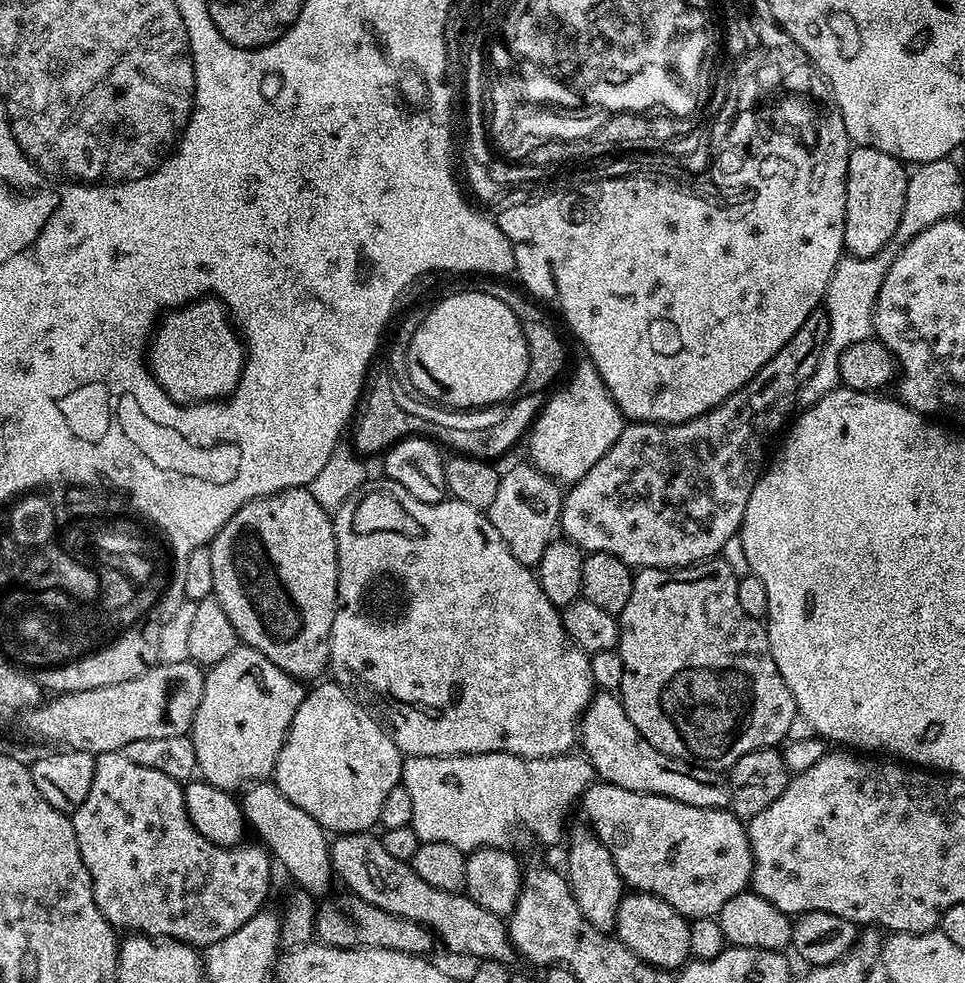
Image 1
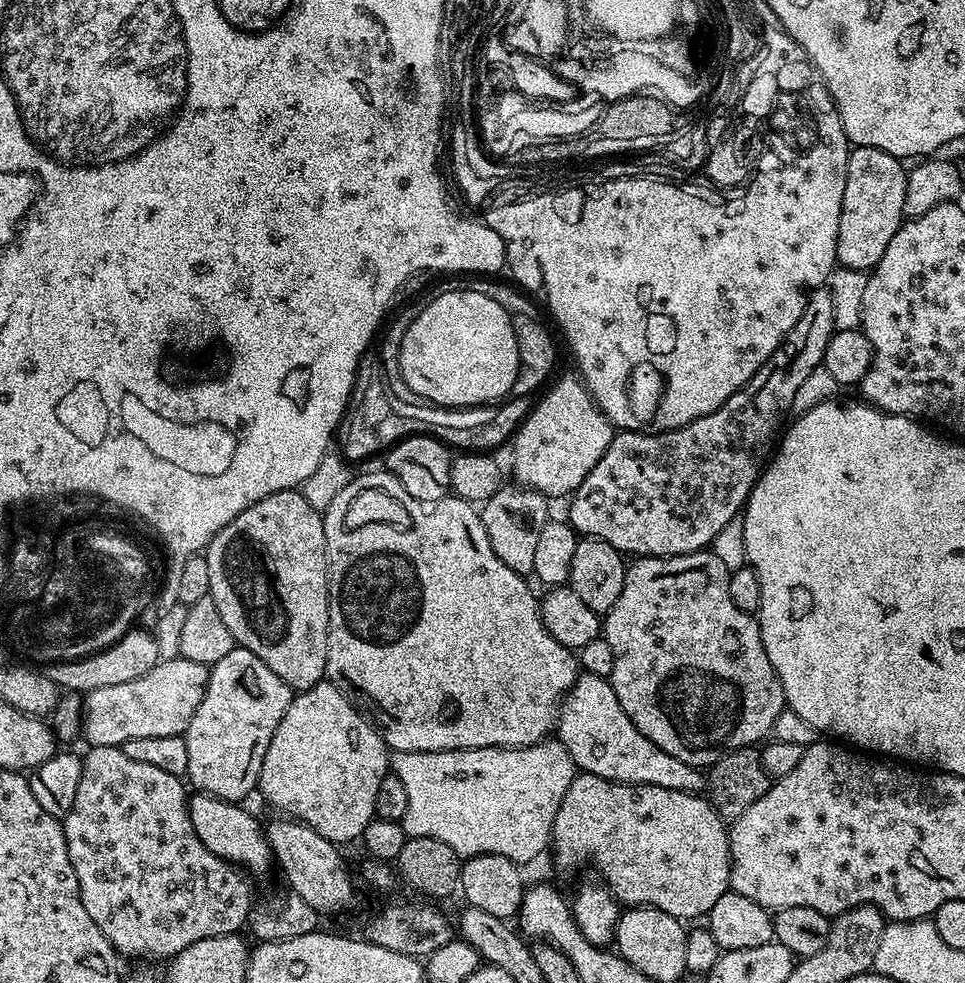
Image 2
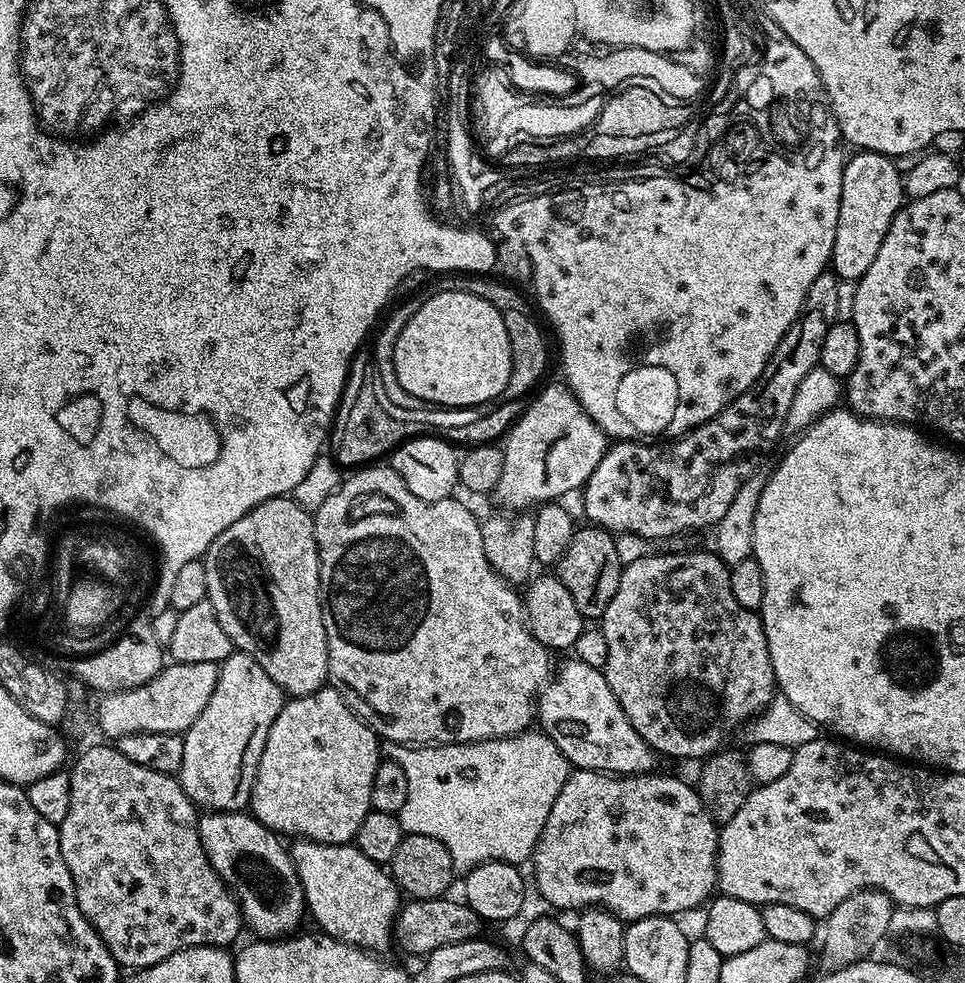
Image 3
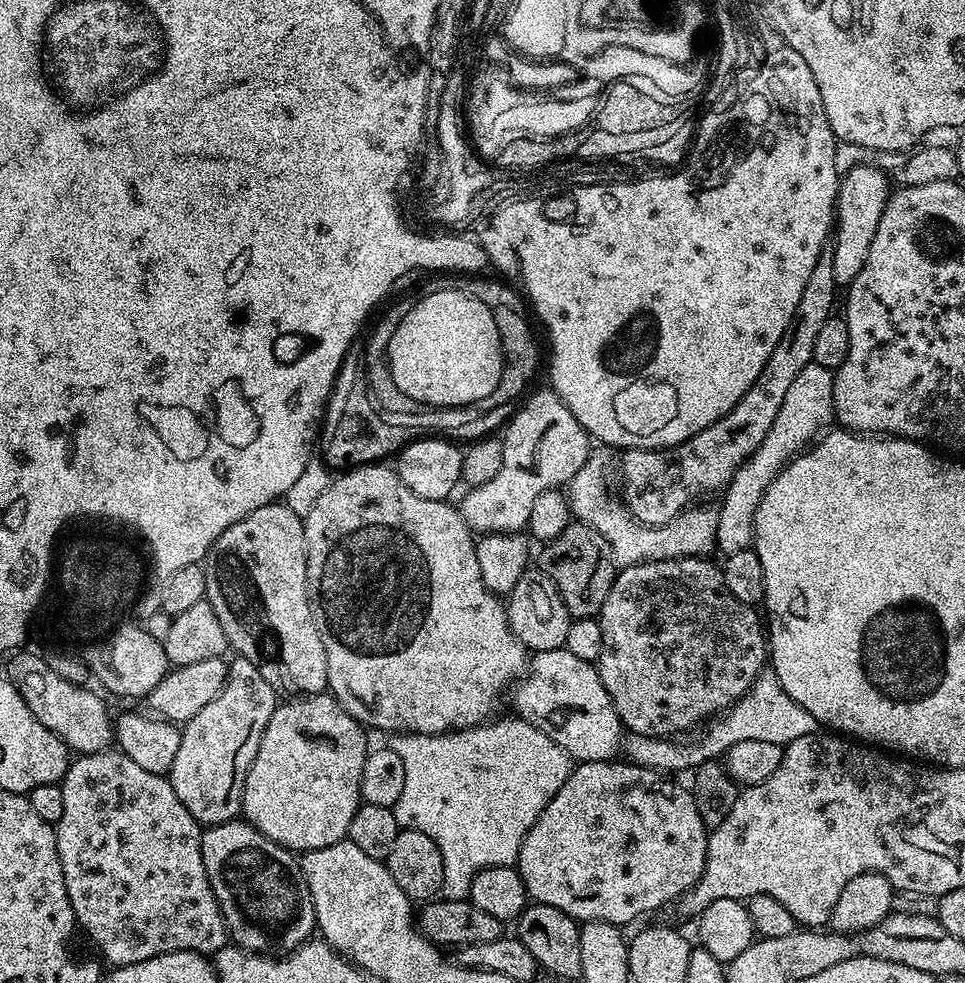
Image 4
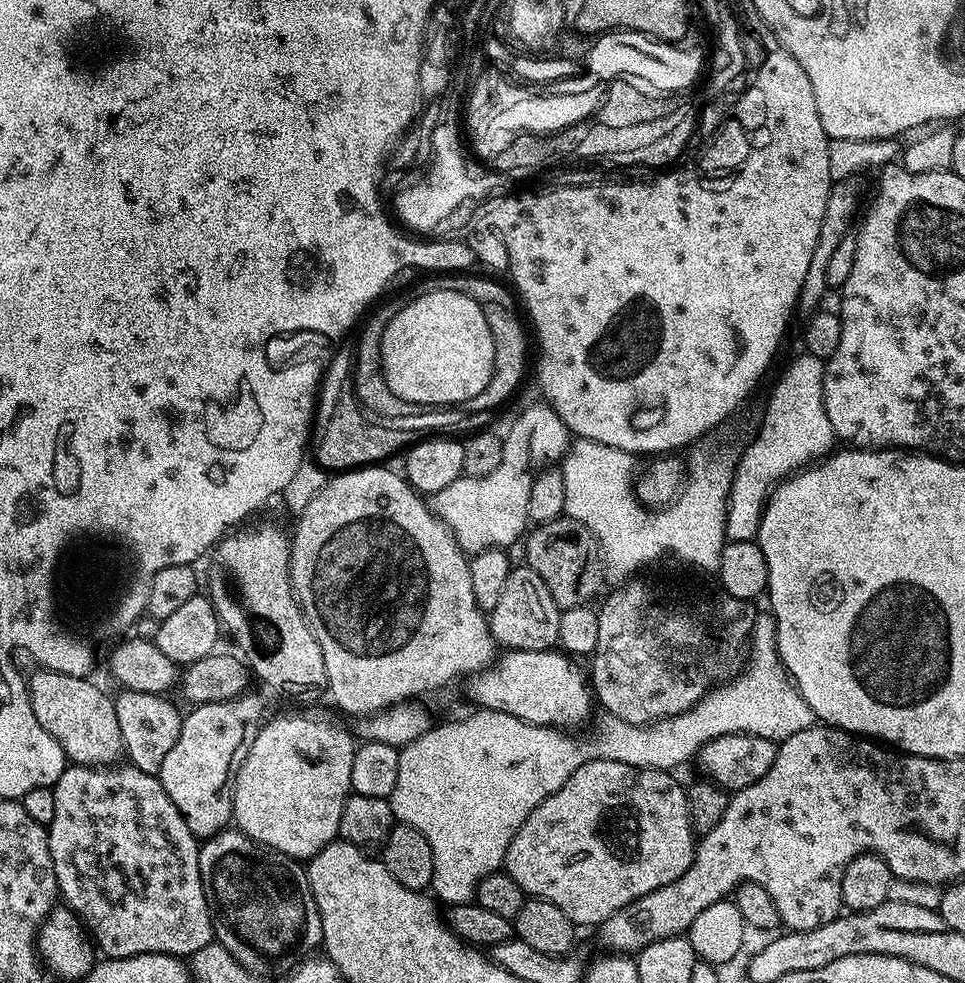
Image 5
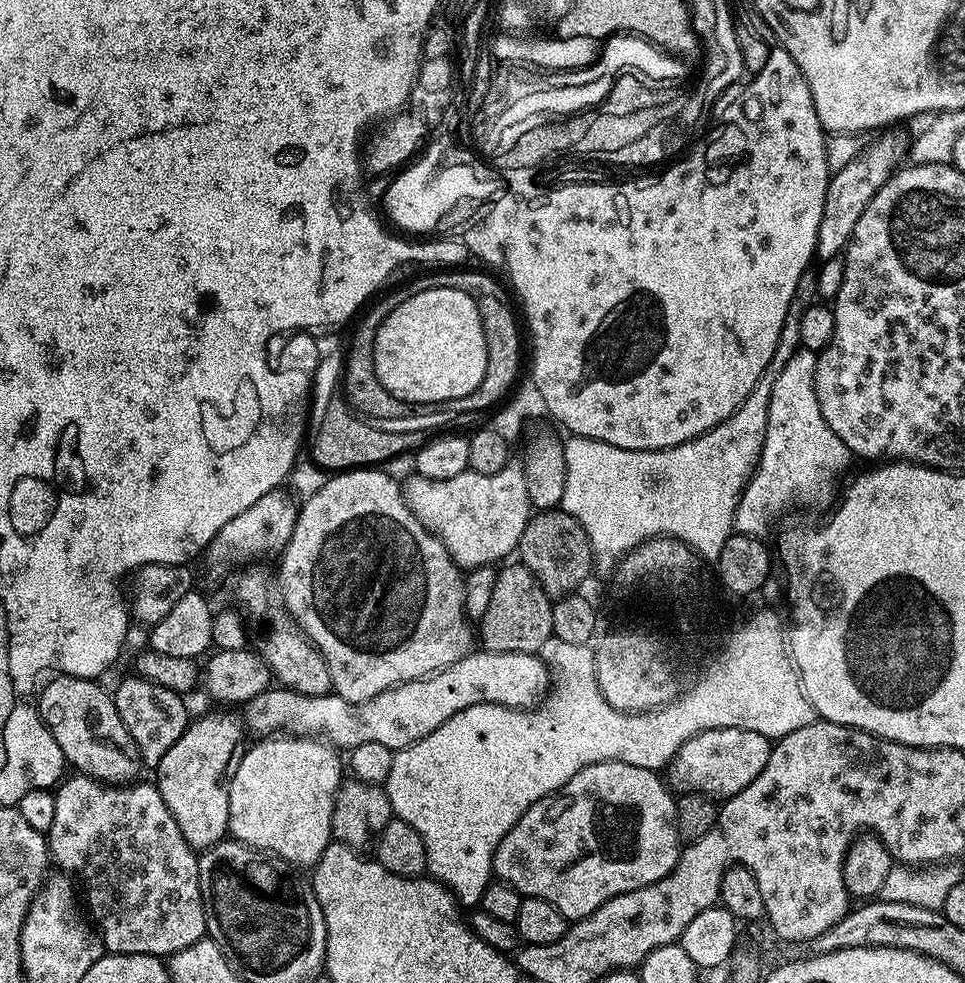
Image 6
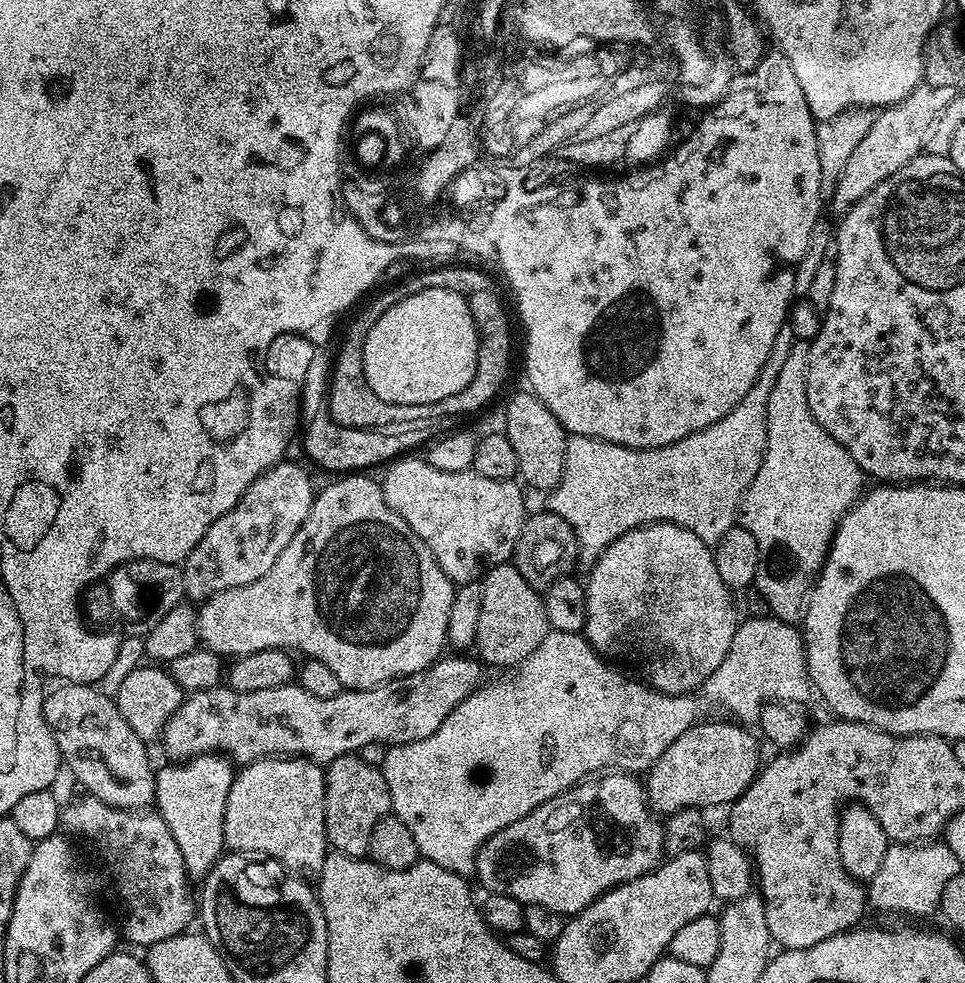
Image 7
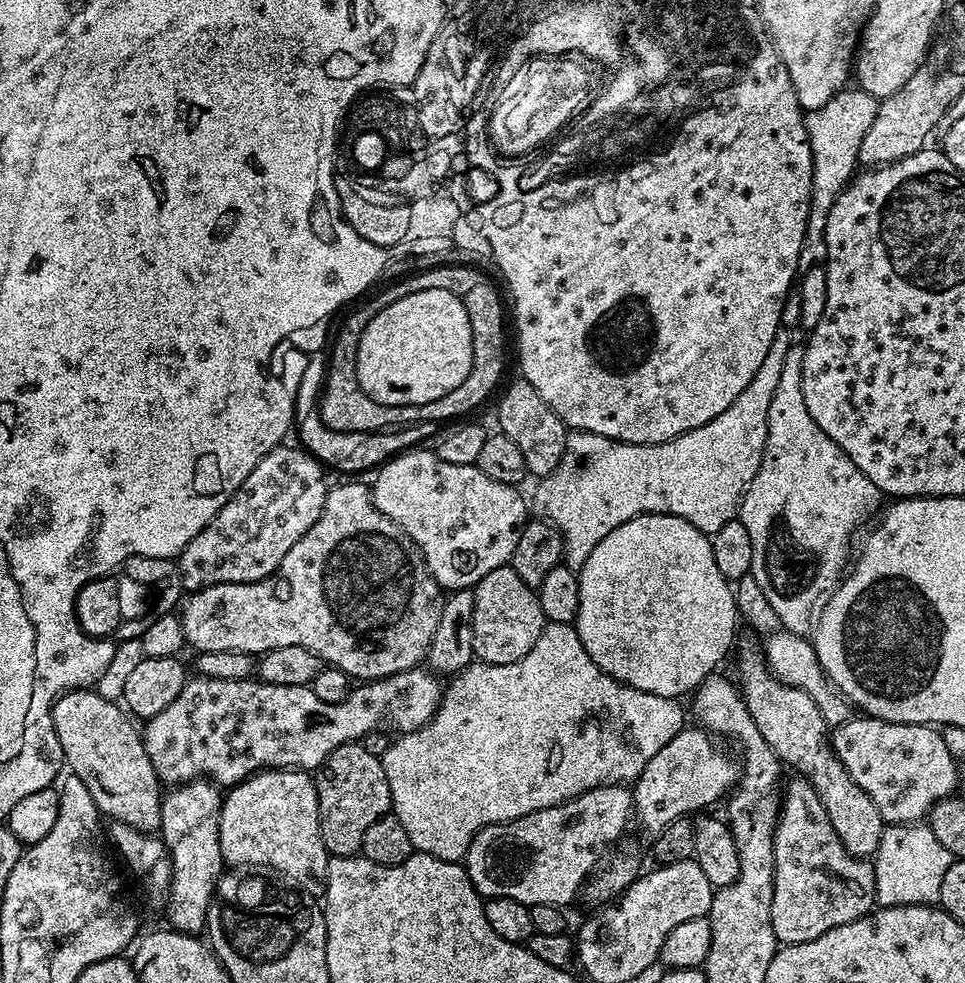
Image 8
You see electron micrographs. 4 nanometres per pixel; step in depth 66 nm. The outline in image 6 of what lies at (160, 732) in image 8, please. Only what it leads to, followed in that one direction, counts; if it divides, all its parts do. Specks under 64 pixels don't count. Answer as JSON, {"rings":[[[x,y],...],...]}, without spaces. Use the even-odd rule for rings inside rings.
{"rings":[[[487,650],[469,651],[467,656],[458,658],[458,662],[433,672],[431,676],[423,676],[421,680],[411,680],[405,684],[394,686],[372,700],[354,702],[329,694],[326,696],[307,696],[283,686],[273,686],[267,692],[258,694],[253,700],[243,705],[244,720],[242,724],[256,738],[272,738],[283,734],[288,738],[323,738],[337,750],[359,749],[367,743],[381,743],[391,750],[408,748],[414,742],[434,734],[442,722],[446,722],[454,714],[466,710],[475,704],[505,704],[511,708],[527,707],[537,703],[536,698],[548,684],[550,677],[543,660],[531,652],[489,652]]]}

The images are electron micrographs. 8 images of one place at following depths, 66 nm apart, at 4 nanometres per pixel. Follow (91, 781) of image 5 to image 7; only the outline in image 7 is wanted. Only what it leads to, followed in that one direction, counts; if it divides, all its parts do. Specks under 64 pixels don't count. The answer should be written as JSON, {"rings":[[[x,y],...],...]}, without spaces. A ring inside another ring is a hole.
{"rings":[[[96,796],[81,797],[63,809],[62,828],[69,837],[88,836],[104,859],[124,915],[118,920],[123,939],[125,936],[140,950],[146,950],[154,942],[189,931],[188,923],[194,920],[194,896],[188,893],[189,874],[184,869],[182,850],[178,850],[178,842],[174,842],[170,826],[166,826],[159,812],[115,808]]]}

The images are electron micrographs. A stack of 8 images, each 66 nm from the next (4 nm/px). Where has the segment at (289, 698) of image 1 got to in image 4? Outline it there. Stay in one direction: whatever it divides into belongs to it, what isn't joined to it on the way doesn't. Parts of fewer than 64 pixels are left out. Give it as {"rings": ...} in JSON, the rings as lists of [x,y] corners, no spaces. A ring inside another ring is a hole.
{"rings":[[[248,660],[231,661],[228,687],[210,706],[202,706],[194,718],[183,725],[178,754],[170,769],[170,779],[178,802],[190,810],[201,826],[224,824],[241,815],[244,802],[244,779],[262,742],[262,734],[278,703],[278,692],[262,678]]]}

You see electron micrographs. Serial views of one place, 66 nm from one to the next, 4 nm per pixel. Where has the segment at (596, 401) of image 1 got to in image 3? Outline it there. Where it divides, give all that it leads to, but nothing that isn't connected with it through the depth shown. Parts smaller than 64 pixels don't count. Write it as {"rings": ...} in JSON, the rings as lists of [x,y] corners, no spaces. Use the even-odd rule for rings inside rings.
{"rings":[[[560,382],[547,384],[545,383],[535,393],[536,401],[525,407],[520,419],[512,425],[506,437],[504,469],[502,478],[498,478],[494,496],[508,508],[528,510],[528,507],[531,509],[533,505],[539,506],[545,502],[559,501],[563,492],[572,492],[575,488],[576,491],[583,489],[591,472],[598,466],[606,451],[604,432],[580,409],[580,404],[573,398],[572,392]]]}

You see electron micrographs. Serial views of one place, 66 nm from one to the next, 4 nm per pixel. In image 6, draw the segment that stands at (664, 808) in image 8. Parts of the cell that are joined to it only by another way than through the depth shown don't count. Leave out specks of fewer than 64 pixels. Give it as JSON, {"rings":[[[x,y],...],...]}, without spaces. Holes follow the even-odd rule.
{"rings":[[[711,728],[699,732],[676,751],[676,757],[667,765],[666,784],[676,794],[699,793],[709,798],[733,796],[746,790],[746,786],[762,774],[762,766],[766,766],[766,758],[772,753],[772,745],[773,741],[754,730]]]}

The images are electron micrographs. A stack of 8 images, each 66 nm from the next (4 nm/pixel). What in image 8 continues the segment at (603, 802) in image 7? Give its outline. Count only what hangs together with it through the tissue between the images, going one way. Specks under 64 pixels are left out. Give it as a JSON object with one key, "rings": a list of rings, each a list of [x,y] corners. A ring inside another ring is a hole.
{"rings":[[[603,784],[563,804],[478,830],[462,863],[482,898],[514,898],[514,902],[529,906],[565,906],[581,895],[584,881],[601,863],[600,855],[627,830],[633,816],[631,791],[620,784]]]}

